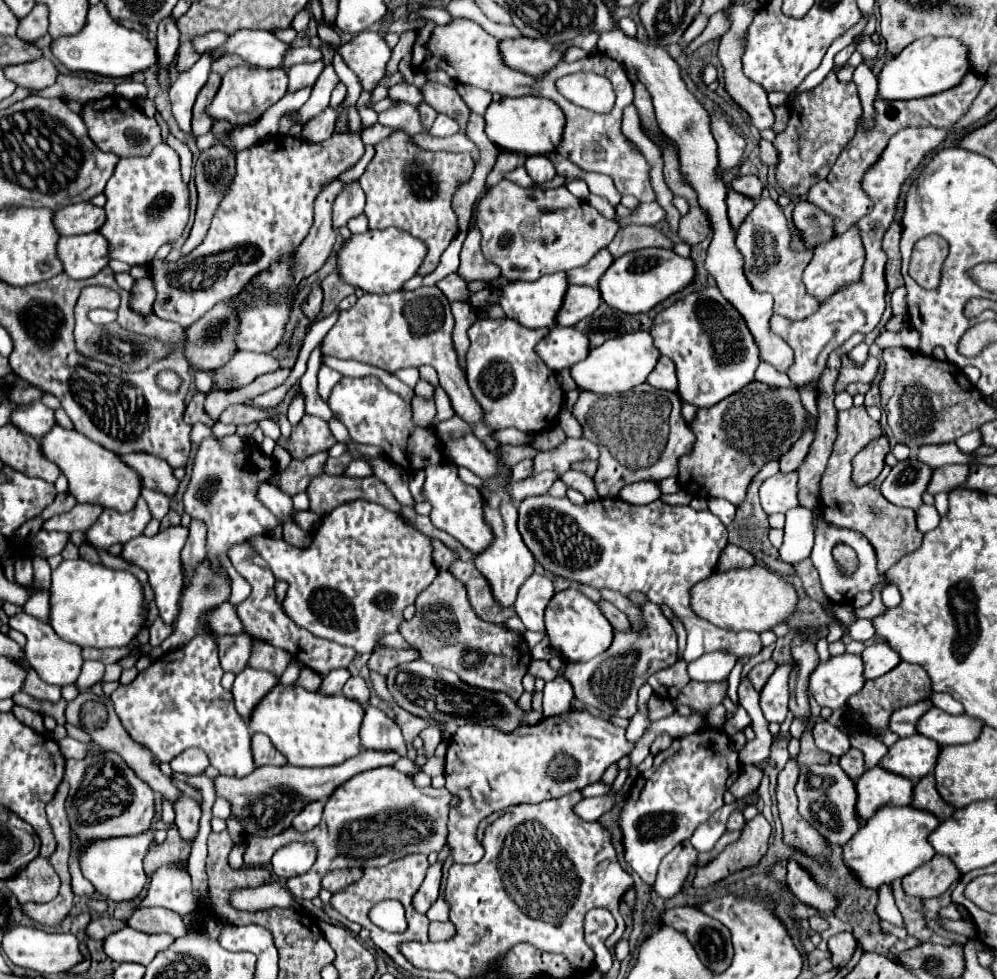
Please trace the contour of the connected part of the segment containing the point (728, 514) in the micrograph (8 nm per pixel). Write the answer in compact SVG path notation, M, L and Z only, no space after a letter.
M711 498L711 500L707 500L707 504L709 504L709 510L711 510L725 526L733 520L733 516L735 516L735 506L733 506L731 502L719 500L719 498Z

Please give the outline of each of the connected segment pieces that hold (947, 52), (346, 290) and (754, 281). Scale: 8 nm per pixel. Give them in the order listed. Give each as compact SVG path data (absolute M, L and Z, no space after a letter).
M921 38L889 60L879 76L879 96L887 100L925 98L955 88L971 72L967 46L955 38Z
M331 272L323 282L321 282L321 288L323 288L323 294L325 294L325 300L323 300L323 310L321 314L317 316L317 320L323 320L325 316L333 314L333 310L337 308L337 304L355 292L355 288L347 282L343 282L343 278L339 276L339 272Z
M771 198L761 200L753 212L747 216L747 220L741 224L735 246L743 254L743 274L747 282L757 292L767 292L773 296L773 312L779 316L785 316L789 320L803 320L817 312L817 302L807 296L807 290L803 288L803 270L813 258L813 252L801 250L793 252L789 248L791 244L791 230L787 226L785 214L779 208L779 204Z

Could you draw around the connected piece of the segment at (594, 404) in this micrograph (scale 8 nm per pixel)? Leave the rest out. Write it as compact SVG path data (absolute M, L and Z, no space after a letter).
M641 384L619 396L599 396L581 392L573 406L573 416L583 428L583 438L599 446L599 468L595 488L601 498L617 496L627 484L639 480L663 480L677 476L677 460L691 452L695 434L681 416L681 398L677 392L657 390Z

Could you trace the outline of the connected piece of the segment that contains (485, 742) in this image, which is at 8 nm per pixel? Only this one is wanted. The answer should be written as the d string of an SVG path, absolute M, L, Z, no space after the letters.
M569 710L559 716L543 718L511 734L499 732L497 728L479 728L475 724L459 728L449 740L445 764L445 786L459 798L447 822L447 844L453 862L475 864L483 858L483 846L477 840L477 824L489 814L505 810L507 806L523 802L537 804L585 788L601 780L603 772L631 750L633 744L625 740L625 728L597 718L587 710Z

